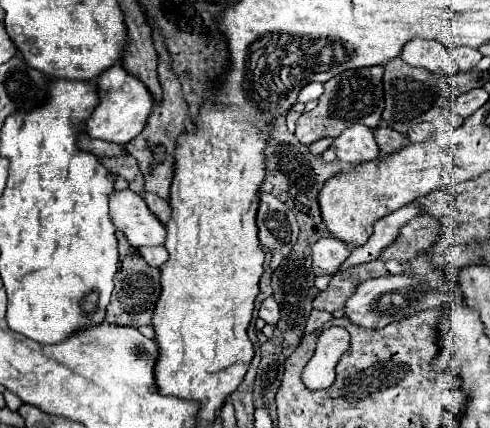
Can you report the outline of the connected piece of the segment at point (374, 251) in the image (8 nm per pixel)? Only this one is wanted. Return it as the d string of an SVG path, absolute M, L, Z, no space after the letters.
M411 202L387 216L383 216L381 220L377 220L373 224L373 236L369 238L369 242L365 246L359 246L359 248L353 248L351 254L349 254L349 262L343 264L343 268L349 268L349 266L357 266L361 262L369 262L369 260L375 260L381 256L381 252L385 250L385 246L389 246L397 236L399 236L399 226L407 224L411 218L419 216L423 212L423 206Z

